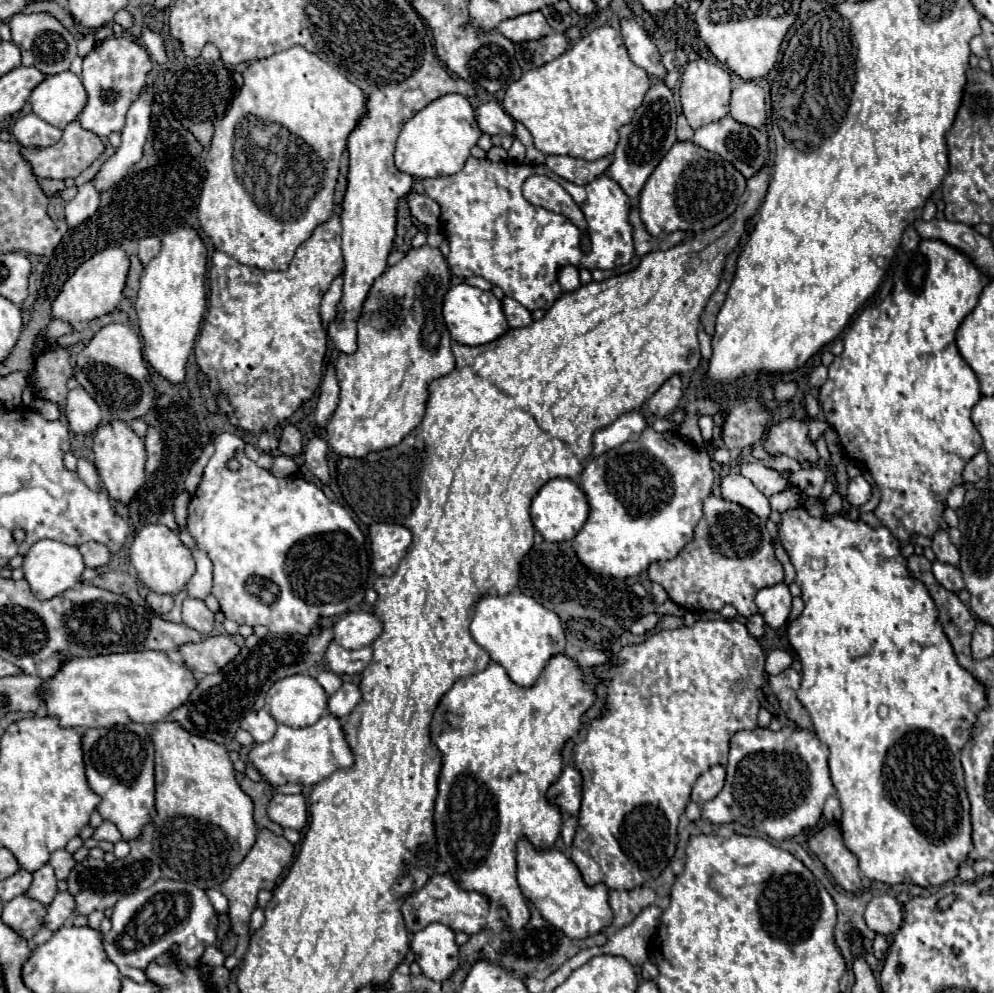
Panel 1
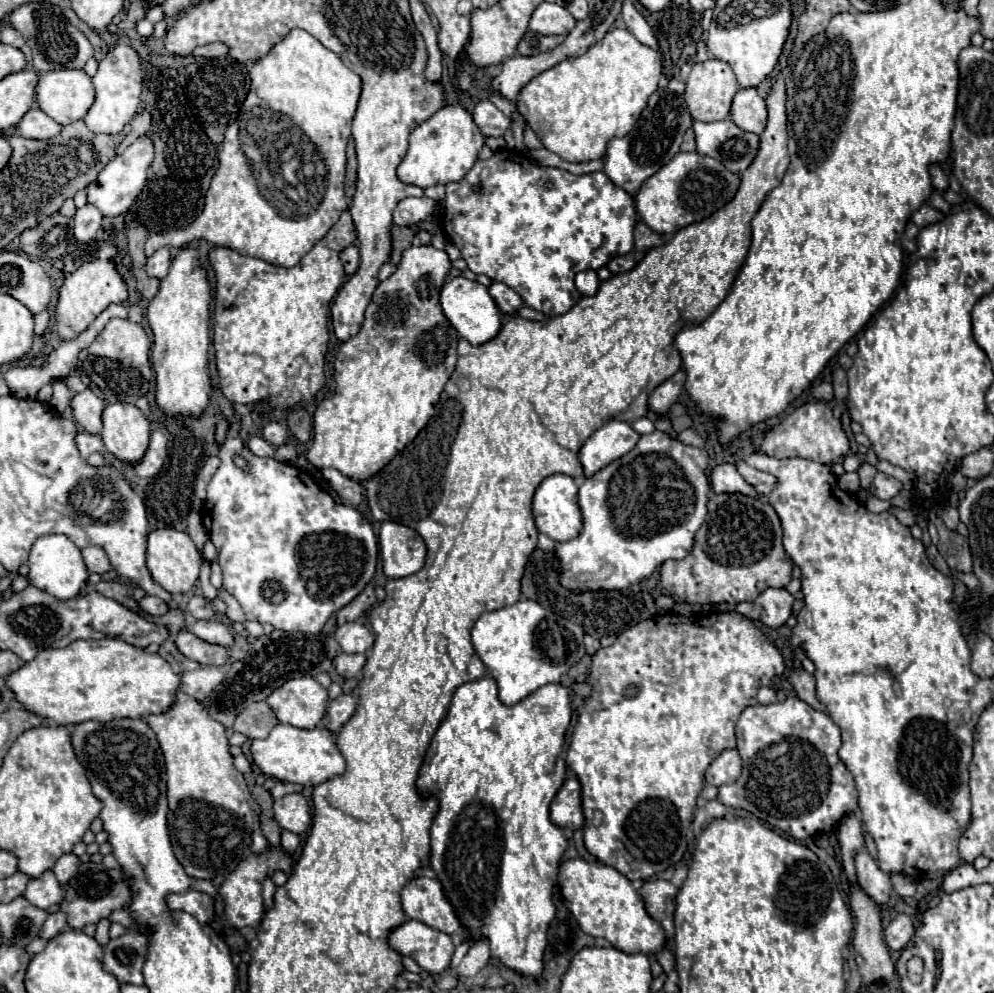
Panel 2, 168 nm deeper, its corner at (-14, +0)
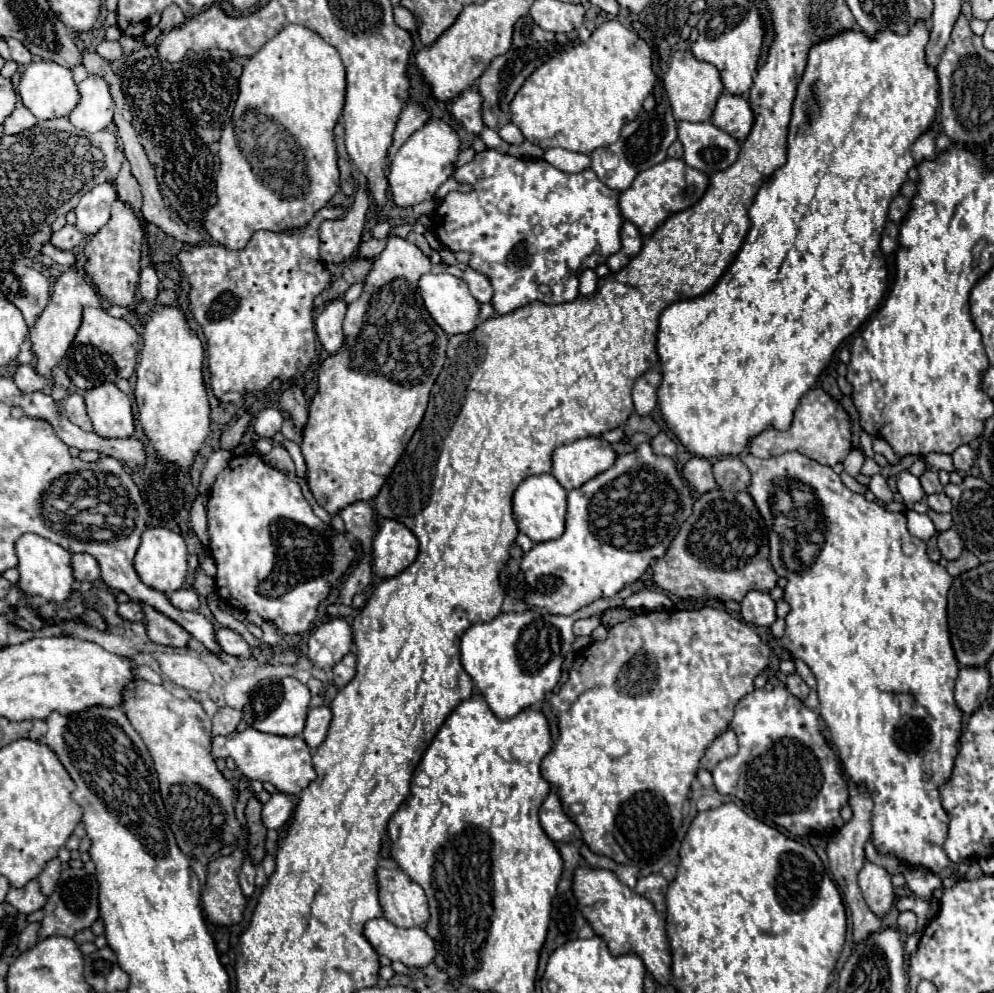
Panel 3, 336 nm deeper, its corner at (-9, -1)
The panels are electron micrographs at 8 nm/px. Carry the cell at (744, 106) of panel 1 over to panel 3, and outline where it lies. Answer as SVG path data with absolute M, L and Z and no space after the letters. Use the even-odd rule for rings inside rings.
M723 92L717 100L711 122L717 128L735 136L737 140L745 140L753 128L755 118L753 118L749 100L745 96L735 96L735 94Z

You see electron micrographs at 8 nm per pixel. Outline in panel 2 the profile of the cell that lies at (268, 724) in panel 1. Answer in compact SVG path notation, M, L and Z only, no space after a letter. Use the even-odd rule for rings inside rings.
M254 703L236 715L232 729L250 739L262 739L266 737L266 733L270 733L274 725L278 725L274 711L266 703Z

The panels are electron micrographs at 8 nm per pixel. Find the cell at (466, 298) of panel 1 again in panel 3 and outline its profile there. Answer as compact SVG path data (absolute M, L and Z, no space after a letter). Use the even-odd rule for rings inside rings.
M447 272L439 274L425 274L419 280L419 290L425 302L425 308L435 318L435 322L447 332L447 334L469 334L477 328L479 320L479 302L469 294L469 288L465 286L463 278L451 276Z

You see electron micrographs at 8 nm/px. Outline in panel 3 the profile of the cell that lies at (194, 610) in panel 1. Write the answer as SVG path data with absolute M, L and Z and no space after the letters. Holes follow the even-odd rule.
M181 588L181 590L171 592L169 598L171 598L173 606L179 610L197 610L199 608L199 594L195 590Z

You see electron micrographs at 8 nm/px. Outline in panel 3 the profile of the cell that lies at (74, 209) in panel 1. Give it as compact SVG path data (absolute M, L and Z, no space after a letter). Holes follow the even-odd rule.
M67 224L67 226L61 228L59 232L53 232L51 244L53 244L55 248L61 248L61 250L73 250L73 248L77 248L83 240L85 240L85 234L81 234L81 230L77 230L75 224Z

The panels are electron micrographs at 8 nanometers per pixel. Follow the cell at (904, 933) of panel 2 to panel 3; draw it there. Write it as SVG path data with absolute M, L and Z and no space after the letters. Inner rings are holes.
M901 912L897 916L897 928L901 932L907 932L907 934L913 934L917 930L917 916L913 912Z

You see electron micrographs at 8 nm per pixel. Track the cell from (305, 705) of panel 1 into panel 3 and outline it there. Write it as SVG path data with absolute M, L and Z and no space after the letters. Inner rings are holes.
M285 676L285 678L267 678L261 680L253 692L251 698L247 702L247 706L243 708L245 714L245 722L259 730L259 732L267 732L267 734L279 734L279 736L297 736L303 732L305 728L305 718L307 718L307 710L309 710L309 700L311 700L311 692L305 684L301 684L297 678L293 676Z

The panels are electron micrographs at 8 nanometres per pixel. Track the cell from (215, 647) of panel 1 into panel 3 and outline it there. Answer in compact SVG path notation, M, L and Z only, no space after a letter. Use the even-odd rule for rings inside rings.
M141 604L141 606L143 606L143 612L147 616L149 638L155 644L171 646L171 648L187 648L189 646L189 632L187 630L183 630L177 622L173 622L165 614L157 612L155 608L151 608L147 604Z

